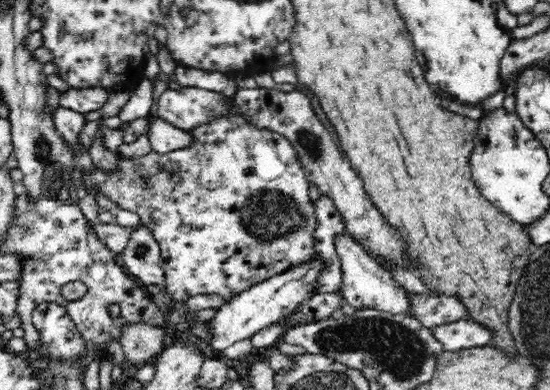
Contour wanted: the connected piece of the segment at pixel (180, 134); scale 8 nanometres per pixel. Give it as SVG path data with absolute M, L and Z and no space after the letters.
M149 113L146 121L148 121L148 137L151 147L160 154L180 149L191 142L191 137L186 130L174 127L159 115Z

